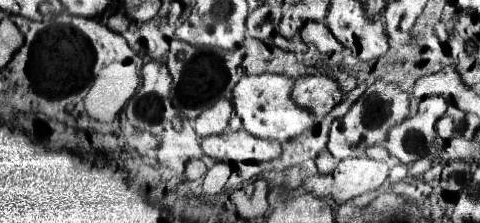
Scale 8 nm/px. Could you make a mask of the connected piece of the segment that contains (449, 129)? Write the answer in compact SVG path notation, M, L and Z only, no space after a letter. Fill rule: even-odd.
M443 115L436 123L436 133L444 141L449 141L457 131L459 131L458 123L447 115Z

